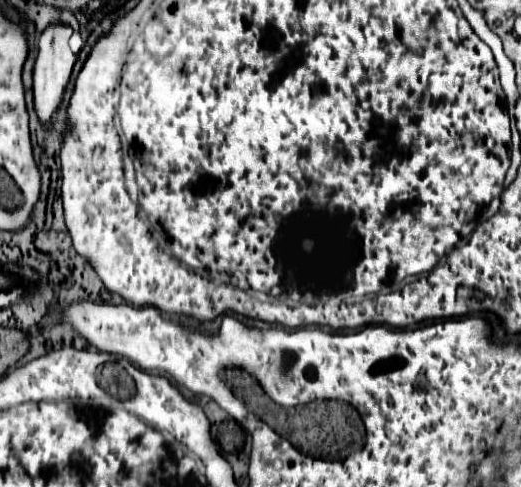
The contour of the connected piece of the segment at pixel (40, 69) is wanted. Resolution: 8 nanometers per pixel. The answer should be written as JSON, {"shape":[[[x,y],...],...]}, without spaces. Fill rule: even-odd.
{"shape":[[[59,23],[59,25],[45,27],[39,37],[39,55],[37,55],[35,71],[33,71],[33,95],[35,95],[37,115],[45,127],[49,127],[49,123],[51,123],[51,117],[63,97],[63,91],[69,83],[69,77],[71,77],[71,71],[73,71],[73,65],[77,59],[75,53],[69,49],[71,33],[73,33],[73,27]]]}

